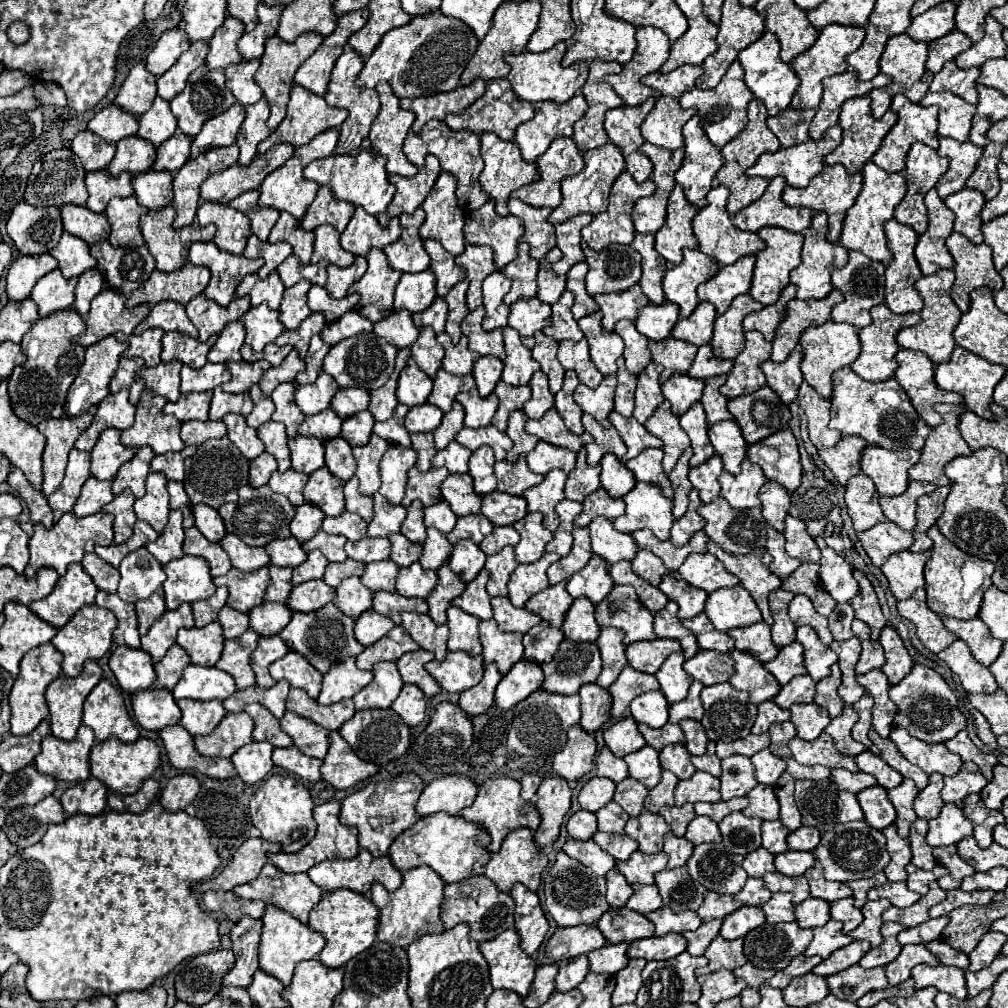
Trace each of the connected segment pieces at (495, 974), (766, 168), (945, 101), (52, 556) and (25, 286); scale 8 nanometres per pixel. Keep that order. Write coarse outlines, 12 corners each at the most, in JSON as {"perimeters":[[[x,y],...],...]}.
{"perimeters":[[[514,929],[480,945],[494,989],[526,997],[536,961]],[[834,125],[818,141],[760,155],[746,175],[782,175],[806,187],[840,141]],[[928,93],[940,107],[940,137],[966,141],[974,105],[954,93]],[[64,515],[34,525],[24,575],[58,575],[96,545],[112,543],[112,515]],[[52,255],[18,257],[6,275],[8,299],[30,297],[58,267]]]}

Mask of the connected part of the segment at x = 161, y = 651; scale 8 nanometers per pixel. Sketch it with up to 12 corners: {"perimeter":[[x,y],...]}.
{"perimeter":[[190,605],[166,611],[142,637],[142,649],[158,663],[176,633],[194,627]]}

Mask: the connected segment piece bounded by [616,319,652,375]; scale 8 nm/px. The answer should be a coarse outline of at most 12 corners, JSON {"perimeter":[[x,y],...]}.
{"perimeter":[[634,321],[616,323],[626,343],[626,369],[642,373],[652,361],[648,339],[636,331]]}

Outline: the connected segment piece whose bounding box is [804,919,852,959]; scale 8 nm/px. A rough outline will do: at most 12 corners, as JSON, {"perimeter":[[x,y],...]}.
{"perimeter":[[840,921],[816,927],[806,957],[828,959],[836,949],[852,943]]}

